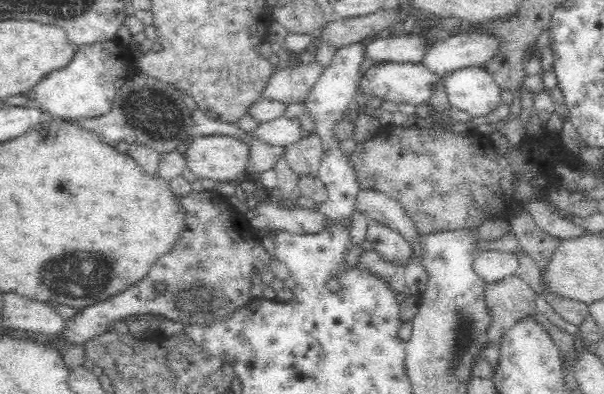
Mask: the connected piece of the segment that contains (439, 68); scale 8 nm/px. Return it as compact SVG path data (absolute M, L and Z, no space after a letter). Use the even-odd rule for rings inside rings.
M479 32L459 33L443 40L434 42L433 48L426 52L424 59L421 61L430 71L442 75L454 69L462 67L481 67L487 66L490 60L500 57L500 38L490 34L480 34Z

